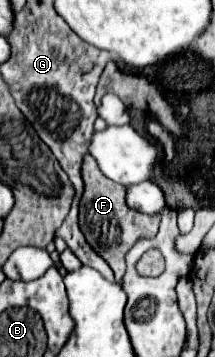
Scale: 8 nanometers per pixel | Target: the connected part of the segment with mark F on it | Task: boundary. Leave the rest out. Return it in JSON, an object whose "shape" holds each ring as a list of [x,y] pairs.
{"shape":[[[86,155],[82,165],[82,177],[84,177],[84,195],[80,201],[80,227],[86,235],[86,241],[110,263],[116,281],[122,281],[126,269],[124,269],[124,255],[132,247],[132,243],[138,237],[154,237],[158,233],[158,215],[146,215],[140,211],[132,211],[126,205],[126,187],[106,179],[102,175],[96,159],[92,155]]]}

